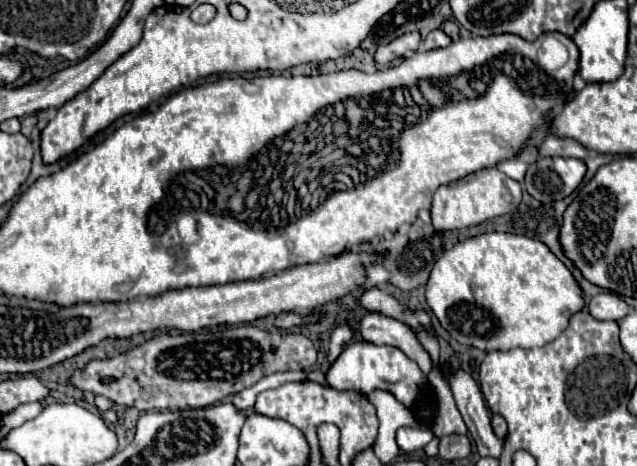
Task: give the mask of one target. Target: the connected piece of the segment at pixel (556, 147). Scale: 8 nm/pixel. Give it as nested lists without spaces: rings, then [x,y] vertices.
[[[547,136],[545,142],[539,146],[539,154],[541,156],[569,156],[569,158],[587,158],[589,150],[579,144],[577,140],[571,140],[571,138],[561,138],[561,136]]]

